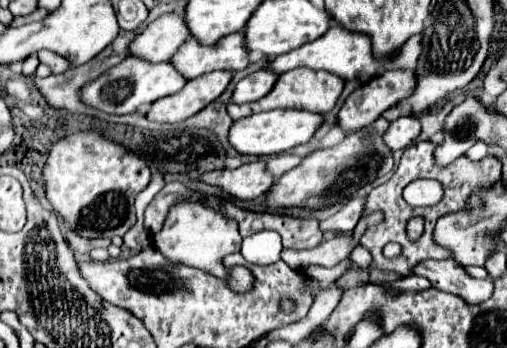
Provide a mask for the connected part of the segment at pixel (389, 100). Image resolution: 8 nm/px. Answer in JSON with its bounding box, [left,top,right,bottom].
[336,70,416,134]

